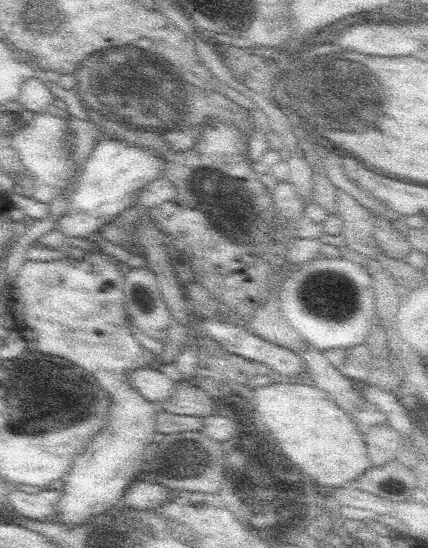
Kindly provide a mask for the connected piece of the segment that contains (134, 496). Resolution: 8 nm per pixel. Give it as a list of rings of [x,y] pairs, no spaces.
[[[138,479],[124,495],[124,503],[137,509],[159,509],[169,499],[169,487],[161,483],[149,483],[148,479]]]

